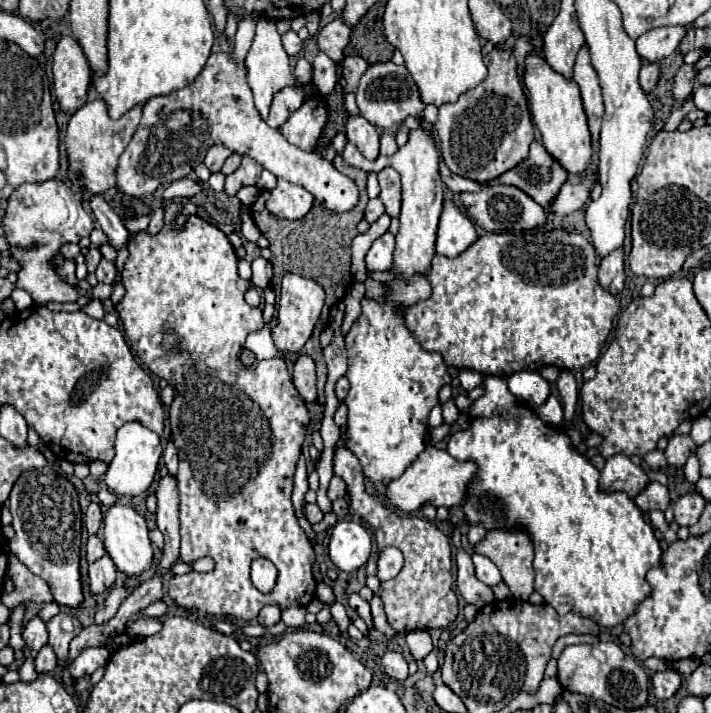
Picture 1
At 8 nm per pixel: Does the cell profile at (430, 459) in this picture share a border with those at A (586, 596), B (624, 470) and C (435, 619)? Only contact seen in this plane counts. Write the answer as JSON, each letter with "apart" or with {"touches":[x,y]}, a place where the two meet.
{"A":{"touches":[470,479]},"B":"apart","C":{"touches":[404,513]}}

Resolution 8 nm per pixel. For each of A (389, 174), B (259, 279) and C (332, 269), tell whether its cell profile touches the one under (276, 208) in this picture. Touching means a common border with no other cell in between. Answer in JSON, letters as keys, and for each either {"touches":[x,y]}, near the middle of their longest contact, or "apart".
{"A":"apart","B":"apart","C":{"touches":[283,218]}}

